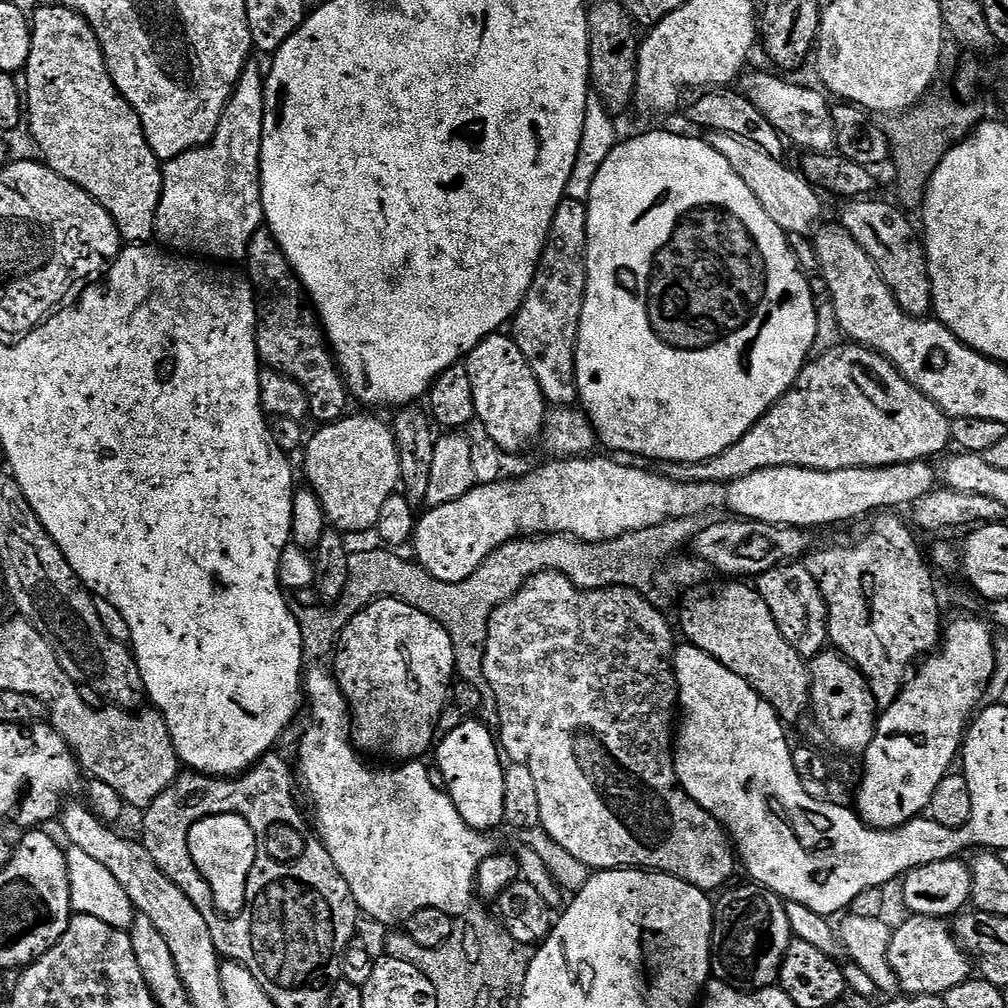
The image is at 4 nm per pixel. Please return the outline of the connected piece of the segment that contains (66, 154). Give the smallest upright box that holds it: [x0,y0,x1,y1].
[22,3,164,245]

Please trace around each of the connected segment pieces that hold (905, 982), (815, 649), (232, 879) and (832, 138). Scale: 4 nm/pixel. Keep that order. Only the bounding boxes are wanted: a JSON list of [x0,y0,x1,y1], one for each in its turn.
[[888,915,973,996],[758,562,829,658],[189,814,256,917],[742,72,837,154]]

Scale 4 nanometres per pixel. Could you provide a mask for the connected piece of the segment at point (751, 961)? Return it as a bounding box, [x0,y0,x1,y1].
[712,890,794,990]

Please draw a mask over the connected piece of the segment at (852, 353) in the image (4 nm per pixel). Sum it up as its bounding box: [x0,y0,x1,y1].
[666,346,952,484]

